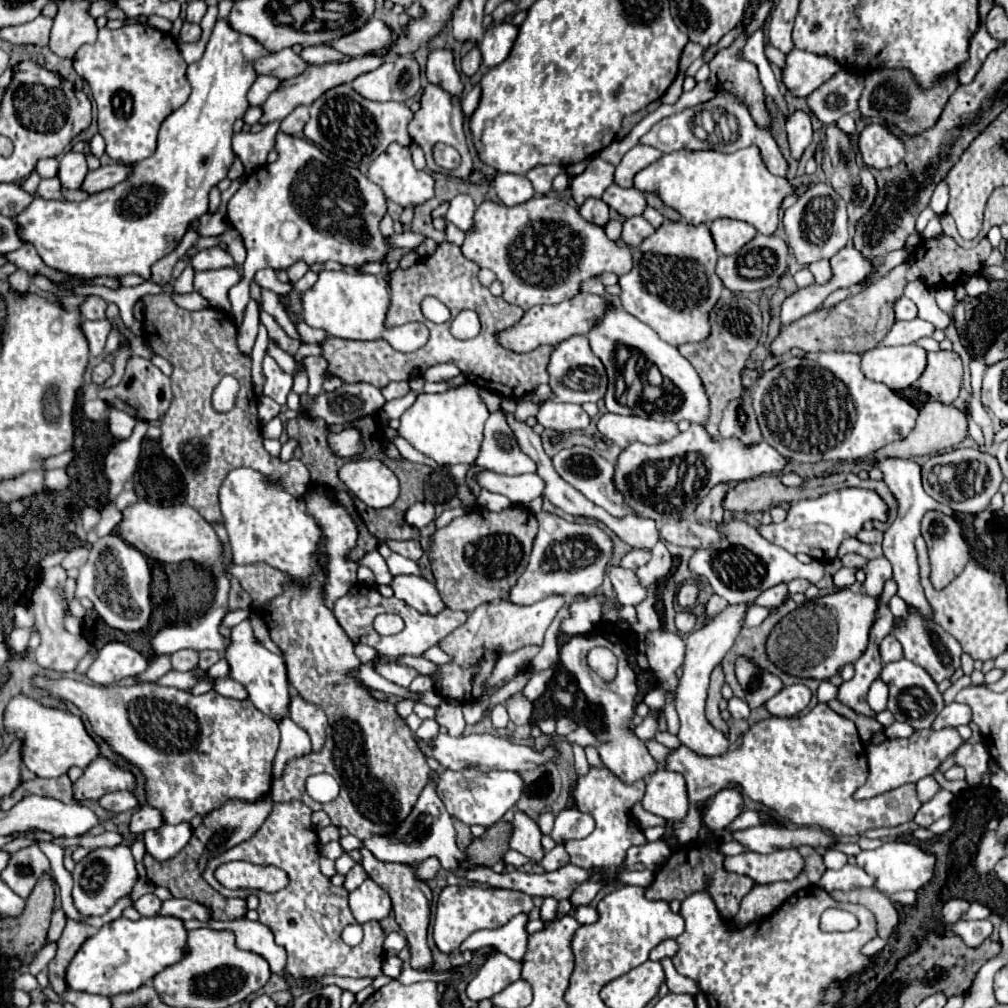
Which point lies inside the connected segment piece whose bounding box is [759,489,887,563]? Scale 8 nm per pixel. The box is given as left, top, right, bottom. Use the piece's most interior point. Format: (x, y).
(817, 526)

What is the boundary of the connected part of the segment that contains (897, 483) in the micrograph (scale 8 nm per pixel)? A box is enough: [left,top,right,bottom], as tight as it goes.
[877,459,955,617]

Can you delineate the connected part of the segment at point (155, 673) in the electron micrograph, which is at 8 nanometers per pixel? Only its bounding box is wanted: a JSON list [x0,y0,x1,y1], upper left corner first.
[135,655,171,683]

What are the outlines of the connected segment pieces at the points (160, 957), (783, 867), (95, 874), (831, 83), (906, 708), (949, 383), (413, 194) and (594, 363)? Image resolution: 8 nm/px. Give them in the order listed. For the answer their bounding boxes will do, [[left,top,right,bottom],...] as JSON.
[[65,915,187,997],[725,849,803,885],[73,845,137,917],[809,71,863,125],[881,659,943,729],[915,351,961,405],[367,143,435,207],[547,335,607,403]]

